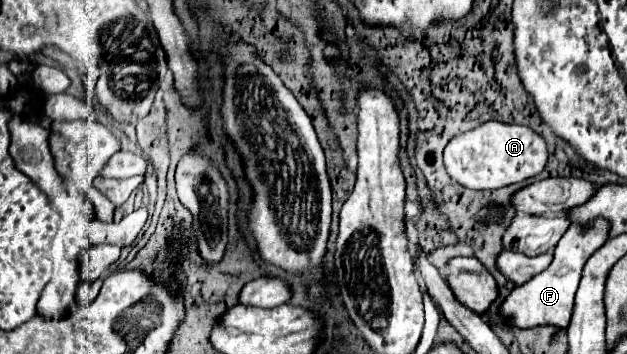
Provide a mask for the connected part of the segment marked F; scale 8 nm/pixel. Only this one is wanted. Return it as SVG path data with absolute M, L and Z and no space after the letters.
M598 224L598 228L590 228L590 232L578 232L578 228L568 228L554 250L552 264L534 278L530 278L526 284L516 286L500 304L500 316L512 320L512 326L516 328L532 328L540 324L554 324L566 328L572 316L574 294L580 282L582 268L586 260L592 256L592 252L598 250L606 240L608 238L606 232L602 232L602 224Z

